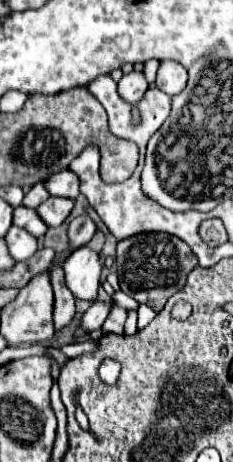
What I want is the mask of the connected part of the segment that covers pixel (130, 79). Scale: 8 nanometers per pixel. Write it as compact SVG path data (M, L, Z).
M130 71L126 75L122 75L120 83L118 83L118 91L120 91L120 97L124 101L130 101L130 103L136 103L148 89L148 81L144 77L142 71Z

